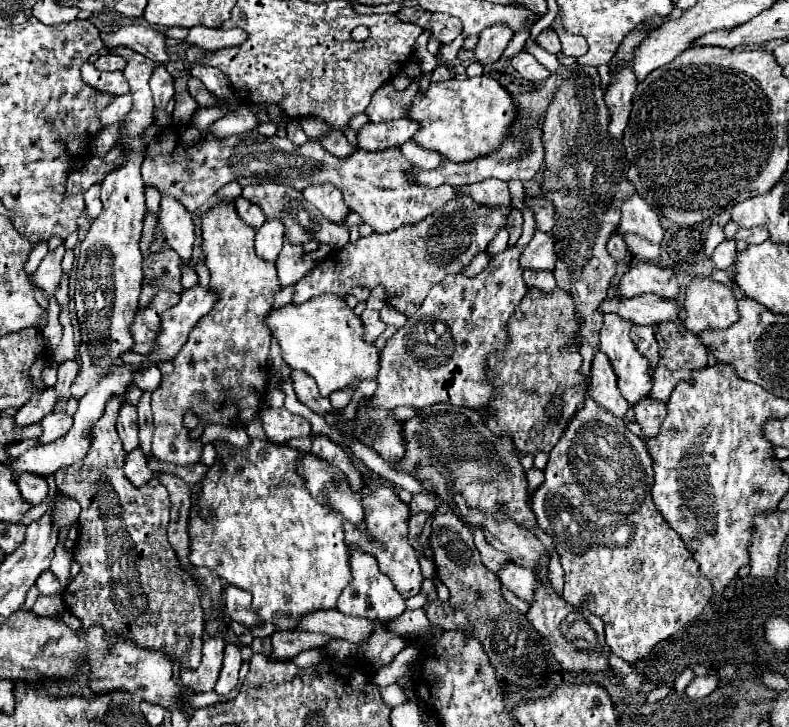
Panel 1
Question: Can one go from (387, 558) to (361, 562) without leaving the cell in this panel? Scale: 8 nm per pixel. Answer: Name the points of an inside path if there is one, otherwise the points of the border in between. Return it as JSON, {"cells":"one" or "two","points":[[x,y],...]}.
{"cells":"two","points":[[349,549],[356,547],[361,551],[369,553],[369,555],[374,555],[380,570],[388,576],[396,590],[406,599]]}

